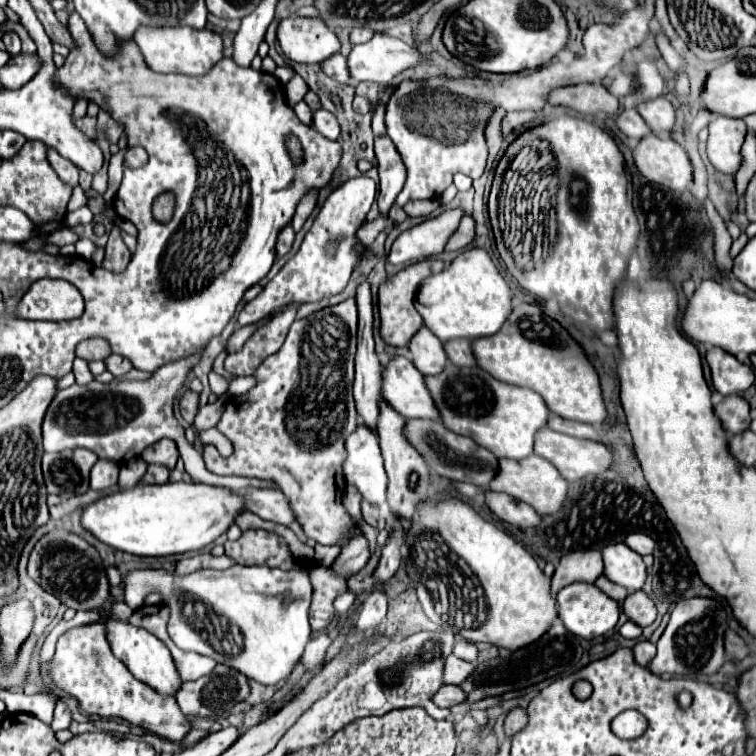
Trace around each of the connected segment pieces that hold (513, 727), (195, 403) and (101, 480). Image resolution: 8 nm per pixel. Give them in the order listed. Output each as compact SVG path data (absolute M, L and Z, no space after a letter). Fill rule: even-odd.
M515 707L505 717L505 731L521 731L527 725L527 721L529 721L527 711L523 707Z
M185 391L179 405L181 405L179 409L181 409L183 419L185 419L189 425L193 425L193 419L195 419L195 415L197 415L197 411L199 411L199 395L197 395L195 391Z
M99 461L93 469L93 475L91 475L91 489L101 491L101 489L107 489L107 487L115 485L119 475L111 475L111 473L113 473L113 467L105 461Z

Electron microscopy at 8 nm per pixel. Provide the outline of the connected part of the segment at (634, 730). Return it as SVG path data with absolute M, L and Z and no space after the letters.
M623 711L613 719L611 731L619 739L637 739L645 733L645 717L637 711Z

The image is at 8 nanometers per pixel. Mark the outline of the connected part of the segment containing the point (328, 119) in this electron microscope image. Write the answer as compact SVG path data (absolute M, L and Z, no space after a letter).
M319 109L315 111L315 117L313 117L313 127L325 135L327 139L337 139L339 137L339 123L337 123L337 117L325 109Z

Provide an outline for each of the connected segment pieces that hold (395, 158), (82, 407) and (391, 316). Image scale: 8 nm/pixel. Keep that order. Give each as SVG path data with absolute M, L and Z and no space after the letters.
M385 91L383 95L383 103L377 107L377 113L373 117L373 133L375 133L375 155L377 155L377 163L379 163L379 197L377 197L377 205L381 215L387 215L395 197L399 195L403 183L405 183L405 165L393 145L393 141L387 137L385 133L385 123L383 123L383 115L385 115L385 103L389 99L391 91Z
M201 347L201 351L195 351L193 355L185 355L185 359L165 363L145 381L133 381L133 379L125 379L125 381L115 379L111 383L91 381L89 385L75 383L67 389L57 391L43 419L43 449L47 453L57 453L65 449L83 447L95 451L101 459L125 463L131 457L141 455L143 449L147 449L155 441L169 437L177 441L187 473L193 477L193 481L227 487L235 493L243 493L249 487L279 489L273 481L259 481L259 479L245 479L245 477L217 477L205 469L201 453L197 453L197 449L187 443L185 429L173 415L173 403L177 397L181 397L185 383L193 367L199 365L203 353L205 347Z
M425 259L425 261L419 261L419 263L413 263L409 265L407 269L395 273L393 277L389 277L387 281L381 283L379 287L379 317L381 317L381 327L379 327L379 333L381 333L381 339L387 343L387 345L393 345L393 347L405 347L411 337L417 333L417 329L423 325L423 319L421 315L417 313L413 301L415 301L415 293L419 289L419 285L423 283L423 279L439 273L443 269L443 261L435 261L435 259Z

